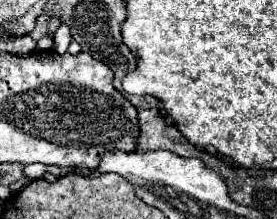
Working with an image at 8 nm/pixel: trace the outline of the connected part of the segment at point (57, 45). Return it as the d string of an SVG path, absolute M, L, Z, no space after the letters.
M61 21L59 29L55 31L55 43L53 43L53 49L55 49L57 53L65 53L67 47L69 47L69 43L71 43L71 31L69 31L67 23Z

